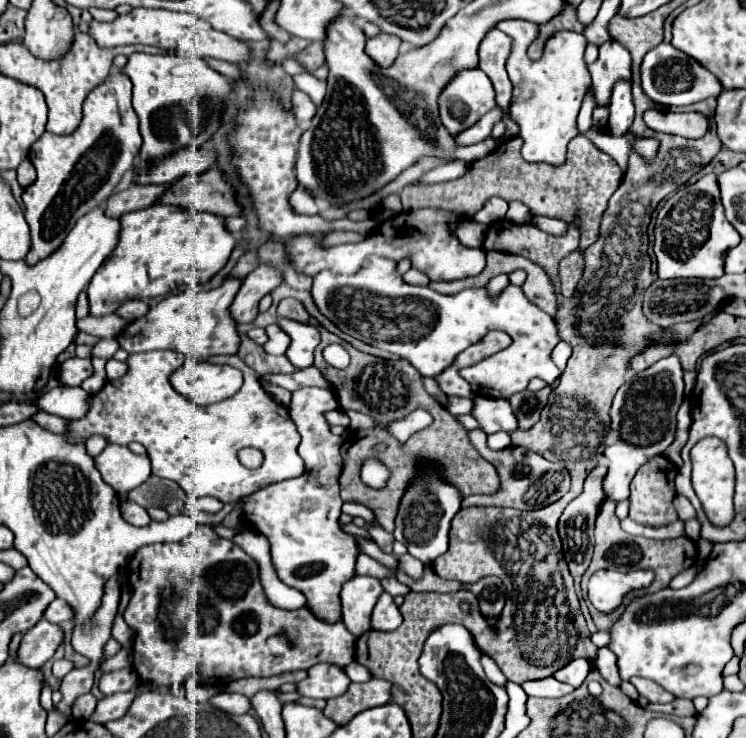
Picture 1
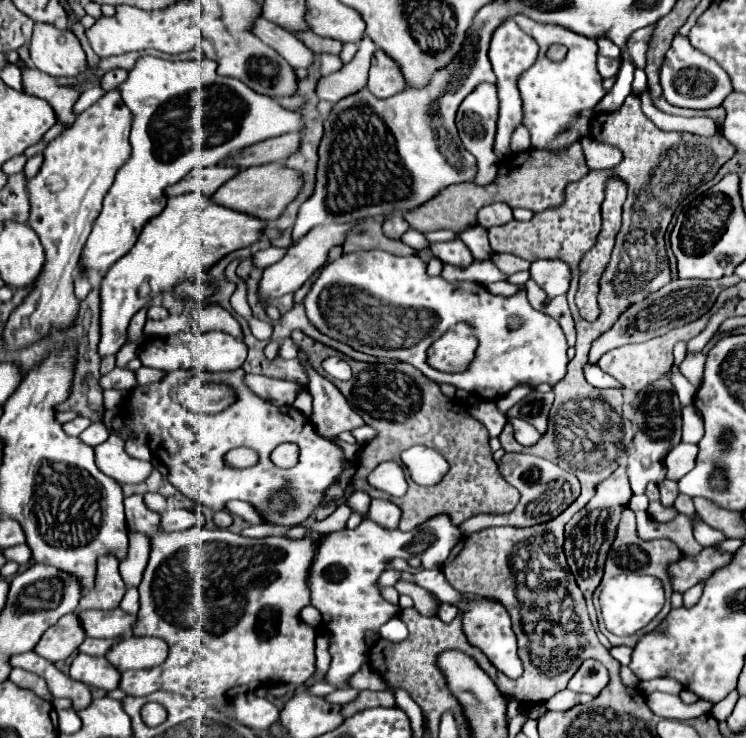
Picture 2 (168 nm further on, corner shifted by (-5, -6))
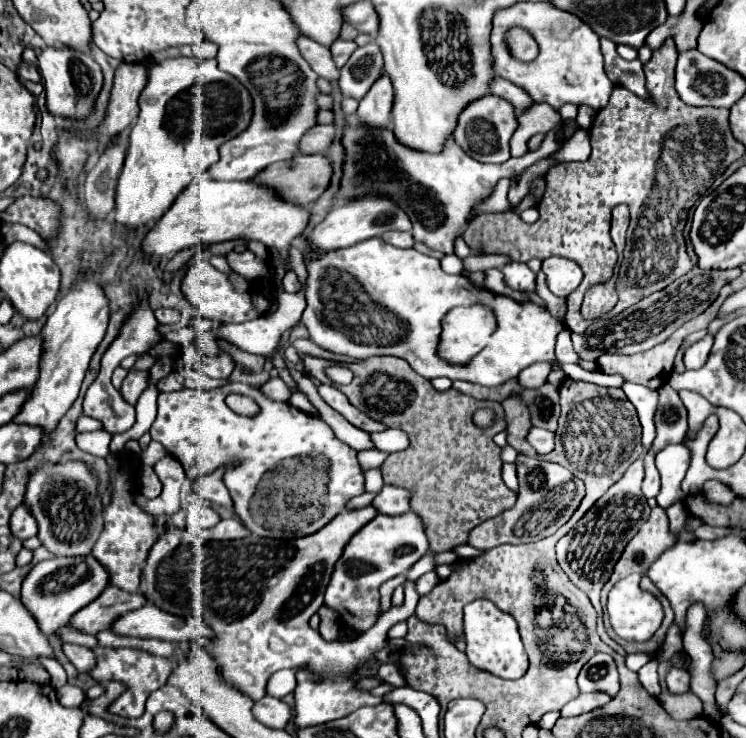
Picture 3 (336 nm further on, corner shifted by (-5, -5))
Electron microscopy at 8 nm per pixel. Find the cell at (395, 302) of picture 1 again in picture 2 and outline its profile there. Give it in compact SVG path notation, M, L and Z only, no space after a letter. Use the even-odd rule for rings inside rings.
M382 250L342 254L340 258L332 260L328 266L320 270L320 276L314 280L310 292L304 298L304 308L306 308L308 320L322 334L338 342L344 342L364 354L408 362L414 368L418 368L426 378L438 384L448 382L484 400L502 398L504 394L508 394L508 390L512 390L520 382L528 382L534 386L548 382L550 386L554 386L566 374L568 346L566 346L564 332L554 318L548 318L544 312L538 312L530 306L524 290L518 292L516 296L506 298L506 296L490 294L486 286L480 286L476 282L448 282L440 276L428 276L426 262L420 260L418 256L402 258ZM512 316L520 318L520 326L516 330L508 326ZM456 322L470 322L470 326L474 328L480 340L476 358L466 372L460 372L460 374L438 372L426 364L426 350L432 346L432 342L436 342L436 338L440 338Z

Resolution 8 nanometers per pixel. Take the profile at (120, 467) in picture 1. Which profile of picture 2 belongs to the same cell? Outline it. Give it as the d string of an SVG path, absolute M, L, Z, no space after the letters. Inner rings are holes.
M110 434L106 442L94 448L96 452L96 466L110 478L120 484L140 484L152 472L152 462L142 462L130 458L124 452L124 440L120 436Z

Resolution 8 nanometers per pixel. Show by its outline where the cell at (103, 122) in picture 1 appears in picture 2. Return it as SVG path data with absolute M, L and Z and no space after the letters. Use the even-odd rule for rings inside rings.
M110 90L104 94L96 104L92 104L88 110L84 110L76 122L64 130L60 136L56 136L52 142L48 142L44 150L44 164L38 170L38 174L28 182L28 192L30 192L30 228L38 234L44 252L46 252L46 264L40 274L40 278L34 284L34 290L30 296L12 312L6 328L4 328L4 340L8 348L24 348L42 336L46 336L52 328L64 328L74 322L76 312L78 312L78 298L74 296L74 270L80 260L82 246L92 230L92 224L96 216L100 214L102 200L108 192L108 188L114 182L114 176L118 168L130 158L130 124L132 124L132 112L128 106L124 106L122 96L118 90Z

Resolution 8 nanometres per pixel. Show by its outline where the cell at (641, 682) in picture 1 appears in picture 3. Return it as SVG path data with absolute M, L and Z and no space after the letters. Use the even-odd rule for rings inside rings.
M672 667L666 675L666 685L670 691L674 693L686 693L690 689L690 683L688 683L690 675L686 669L678 669L678 667Z

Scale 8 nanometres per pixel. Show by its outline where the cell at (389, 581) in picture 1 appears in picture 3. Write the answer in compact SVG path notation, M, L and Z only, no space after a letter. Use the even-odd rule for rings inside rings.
M398 575L398 577L392 577L392 579L388 579L386 583L382 583L382 585L380 585L382 611L388 611L388 609L390 609L390 597L392 597L392 591L394 591L398 585L402 585L404 581L406 581L406 577L404 577L404 575Z

